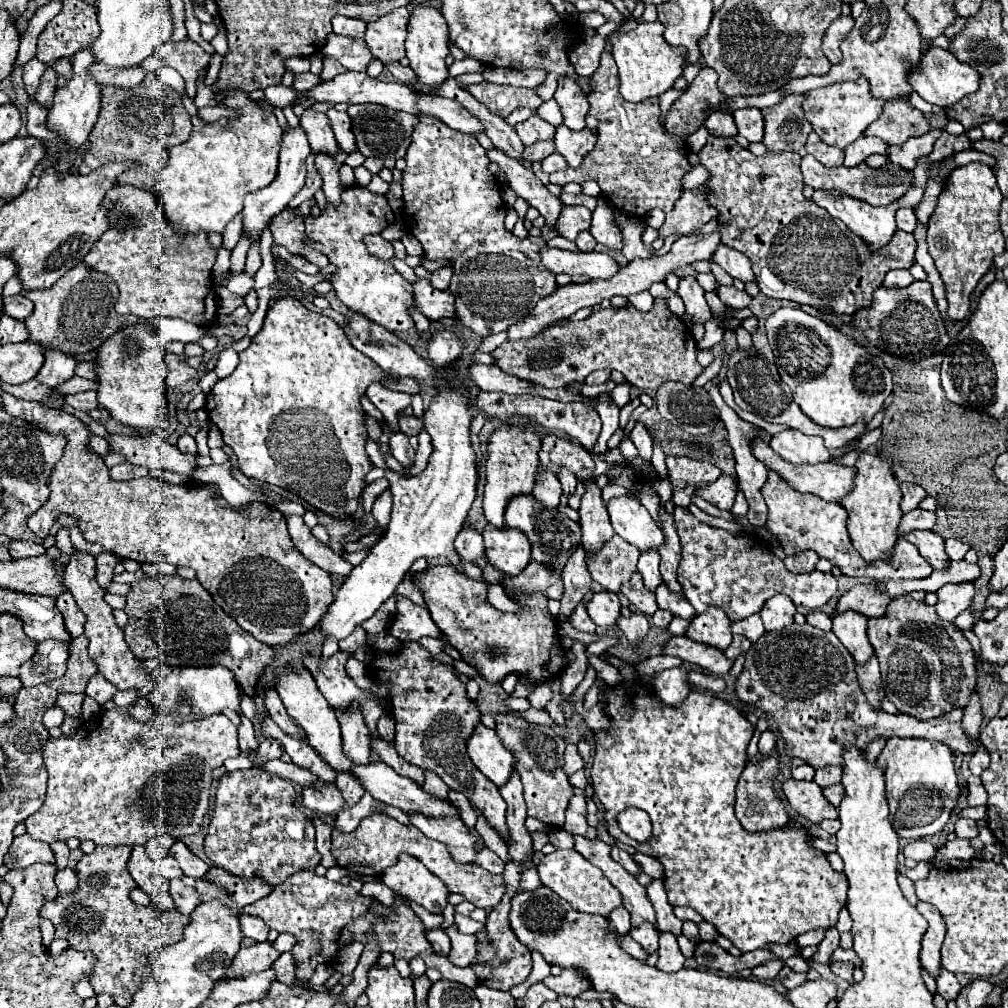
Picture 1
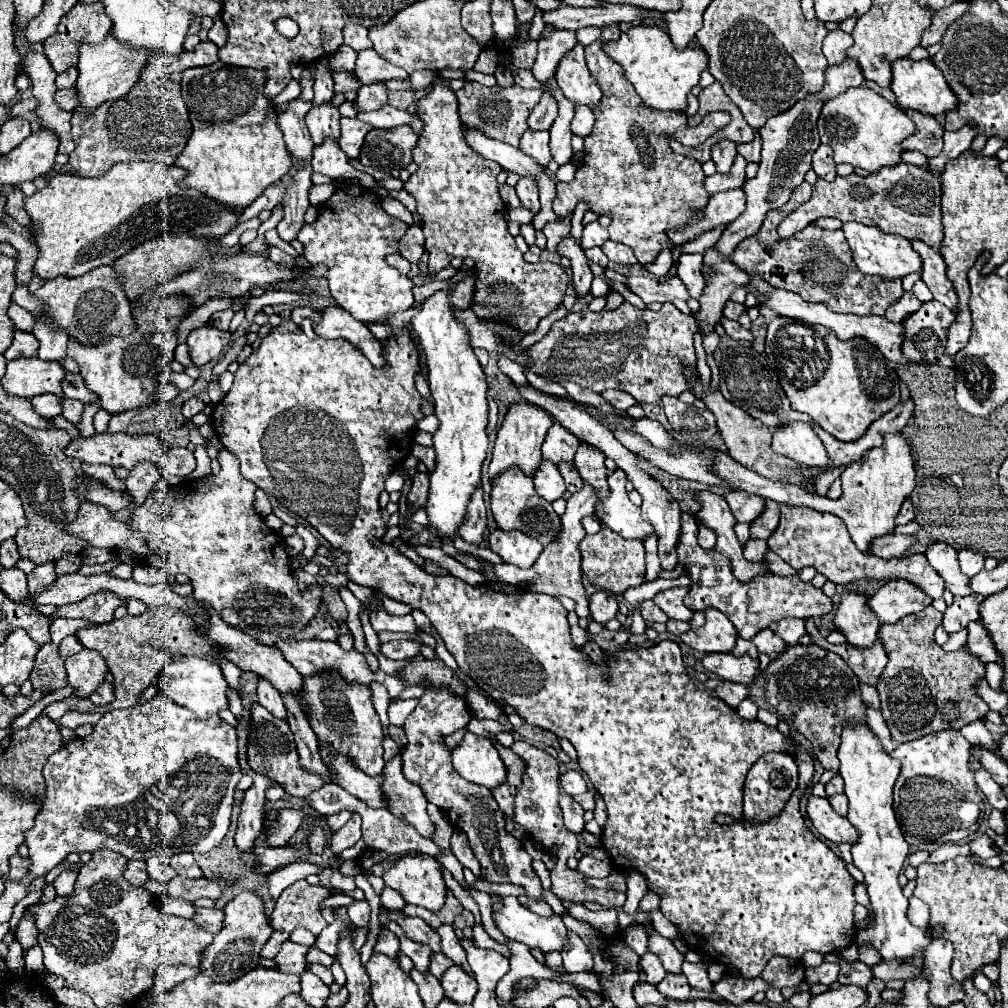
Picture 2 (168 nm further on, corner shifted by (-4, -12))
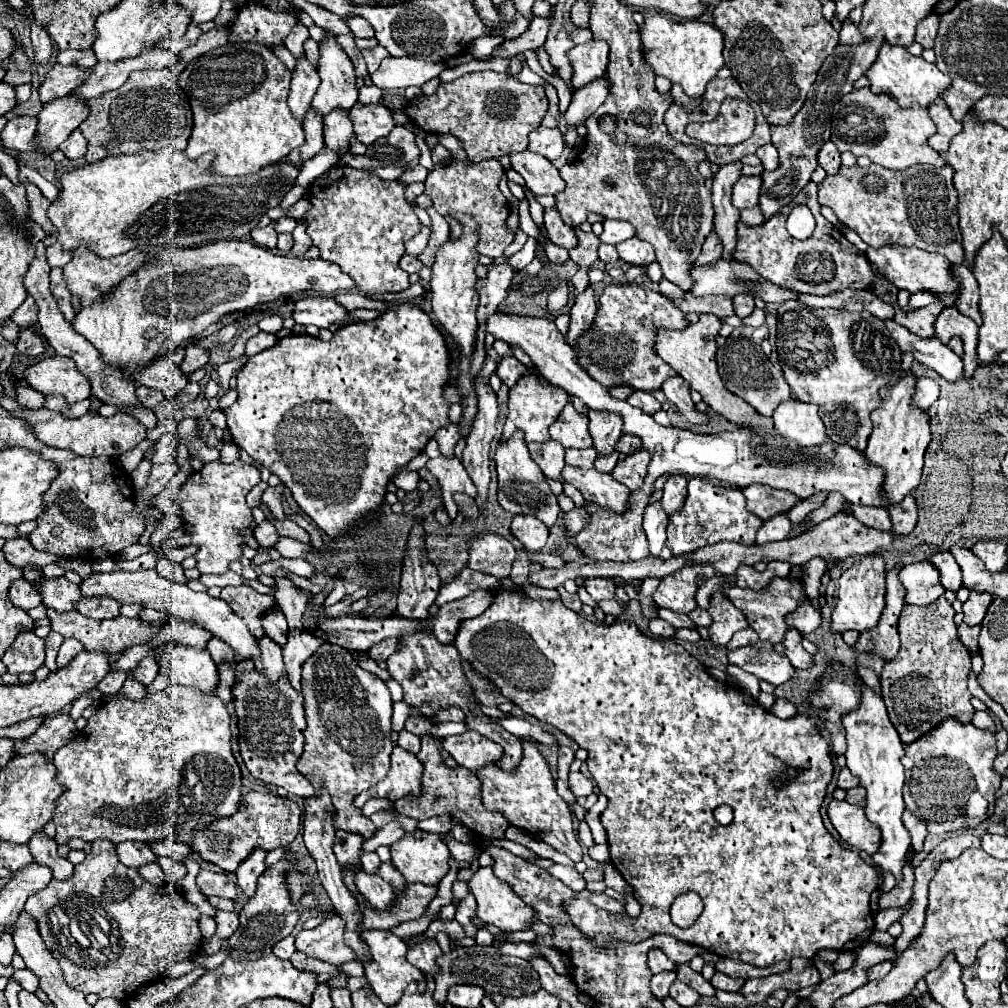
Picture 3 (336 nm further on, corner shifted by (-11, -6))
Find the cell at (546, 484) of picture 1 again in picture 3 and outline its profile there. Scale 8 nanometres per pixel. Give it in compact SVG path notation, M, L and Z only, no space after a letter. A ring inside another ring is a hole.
M550 440L550 442L544 442L544 444L530 442L528 448L530 448L532 460L538 462L544 476L556 478L556 480L562 482L560 470L564 468L564 446L560 446L556 440Z

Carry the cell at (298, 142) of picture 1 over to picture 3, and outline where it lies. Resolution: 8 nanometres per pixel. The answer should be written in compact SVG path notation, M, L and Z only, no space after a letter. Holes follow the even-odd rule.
M298 58L292 74L292 88L288 96L288 106L292 114L302 120L308 112L308 106L316 94L316 86L320 84L320 78L316 74L316 66L308 62L308 58Z

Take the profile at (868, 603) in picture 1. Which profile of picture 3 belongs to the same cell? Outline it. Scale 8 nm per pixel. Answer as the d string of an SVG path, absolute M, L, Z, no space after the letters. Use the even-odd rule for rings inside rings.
M928 560L904 566L900 570L900 582L906 588L906 604L928 606L944 594L940 574L936 566Z

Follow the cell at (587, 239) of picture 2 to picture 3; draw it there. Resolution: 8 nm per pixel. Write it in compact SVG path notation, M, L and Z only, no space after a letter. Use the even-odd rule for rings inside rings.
M606 220L604 222L604 232L602 232L600 240L606 242L606 244L620 244L620 242L630 240L634 236L636 236L636 230L628 222L622 222L622 220Z

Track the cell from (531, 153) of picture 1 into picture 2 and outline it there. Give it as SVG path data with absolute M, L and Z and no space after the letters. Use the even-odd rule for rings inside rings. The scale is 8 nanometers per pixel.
M563 92L559 94L553 94L557 100L559 100L559 114L551 126L551 142L549 142L549 148L551 148L551 156L553 160L563 166L571 160L573 156L573 150L571 150L571 130L569 130L569 122L573 118L573 112L575 112L575 106L569 104L569 100L563 98Z

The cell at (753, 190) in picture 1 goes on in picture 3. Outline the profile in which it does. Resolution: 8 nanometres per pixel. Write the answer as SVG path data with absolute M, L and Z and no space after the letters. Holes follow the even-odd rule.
M808 182L792 202L792 208L798 204L806 204L812 208L812 214L816 218L816 230L808 240L796 240L788 234L786 218L792 212L792 208L782 208L778 214L774 214L760 226L748 226L742 220L738 222L736 248L732 252L732 258L740 260L740 262L748 262L750 266L756 268L756 272L760 276L764 276L770 282L774 282L782 288L788 288L788 290L826 296L826 294L834 294L844 288L866 290L866 288L874 286L876 288L874 294L878 294L878 298L896 306L896 294L898 294L896 286L892 286L892 282L888 282L886 278L876 278L870 270L868 258L864 254L860 254L858 248L854 244L850 244L840 230L836 230L824 216L820 216L820 204L816 200L816 190L818 190L818 186L814 182Z

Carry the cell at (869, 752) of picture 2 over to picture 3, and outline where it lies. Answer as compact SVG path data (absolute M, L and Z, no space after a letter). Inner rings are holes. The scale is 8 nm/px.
M860 682L860 692L860 706L842 716L842 726L848 740L846 764L852 774L860 778L860 786L866 788L866 816L882 830L880 850L872 858L882 870L892 870L892 874L896 874L896 880L902 880L902 868L906 864L904 858L910 848L910 834L902 824L904 766L900 760L904 756L904 744L900 742L900 736L888 718L882 696L868 688L864 682Z

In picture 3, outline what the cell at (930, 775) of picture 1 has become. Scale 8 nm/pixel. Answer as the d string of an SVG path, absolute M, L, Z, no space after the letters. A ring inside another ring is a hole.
M954 718L944 720L906 746L906 756L902 758L906 768L906 808L928 824L930 834L978 828L994 814L994 792L1002 782L1002 776L992 766L996 754L994 732L980 730L974 724L960 724Z

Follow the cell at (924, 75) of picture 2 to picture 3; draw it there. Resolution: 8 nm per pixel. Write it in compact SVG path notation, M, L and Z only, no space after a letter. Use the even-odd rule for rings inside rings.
M888 42L882 44L876 62L866 72L866 78L870 80L870 90L874 94L888 94L892 96L902 108L910 108L912 104L928 106L940 98L944 90L948 90L950 78L942 74L936 64L926 62L922 56L912 56L902 46L892 46Z

